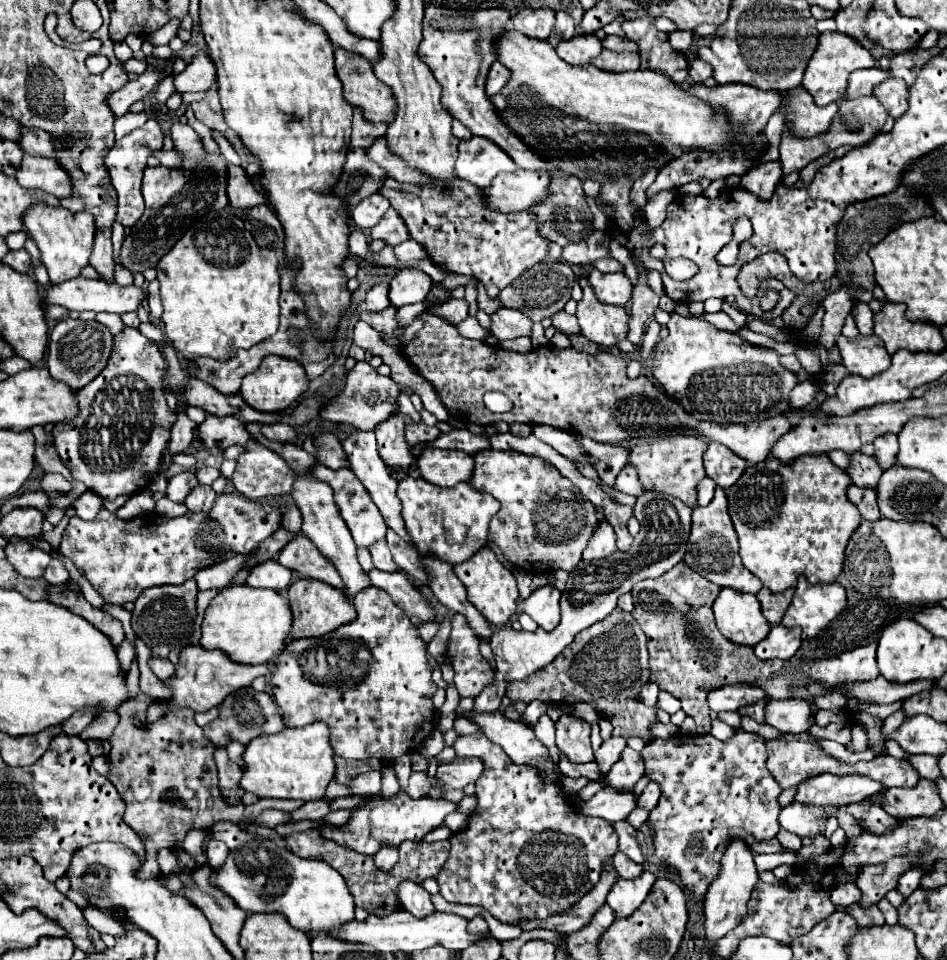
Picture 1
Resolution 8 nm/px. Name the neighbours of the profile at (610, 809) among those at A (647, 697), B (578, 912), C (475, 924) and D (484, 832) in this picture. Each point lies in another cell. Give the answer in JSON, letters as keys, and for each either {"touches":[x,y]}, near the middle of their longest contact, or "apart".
{"A":"apart","B":"apart","C":"apart","D":{"touches":[592,816]}}

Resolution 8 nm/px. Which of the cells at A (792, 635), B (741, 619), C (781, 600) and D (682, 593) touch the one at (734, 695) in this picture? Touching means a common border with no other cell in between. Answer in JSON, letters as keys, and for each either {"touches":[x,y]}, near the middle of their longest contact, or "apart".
{"A":"apart","B":"apart","C":"apart","D":{"touches":[719,688]}}

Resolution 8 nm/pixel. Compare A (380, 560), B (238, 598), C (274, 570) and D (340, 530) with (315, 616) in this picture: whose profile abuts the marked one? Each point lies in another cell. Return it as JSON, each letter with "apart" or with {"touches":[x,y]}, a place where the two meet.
{"A":"apart","B":{"touches":[290,612]},"C":{"touches":[290,585]},"D":{"touches":[344,595]}}

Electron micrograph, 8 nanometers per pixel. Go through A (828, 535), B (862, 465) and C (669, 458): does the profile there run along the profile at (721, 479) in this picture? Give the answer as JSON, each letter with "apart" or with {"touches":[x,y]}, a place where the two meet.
{"A":{"touches":[738,479]},"B":"apart","C":{"touches":[703,460]}}

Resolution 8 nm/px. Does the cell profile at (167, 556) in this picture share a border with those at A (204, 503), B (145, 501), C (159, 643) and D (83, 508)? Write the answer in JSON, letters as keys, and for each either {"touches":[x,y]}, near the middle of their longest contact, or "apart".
{"A":{"touches":[207,510]},"B":{"touches":[131,518]},"C":{"touches":[163,585]},"D":{"touches":[93,518]}}

